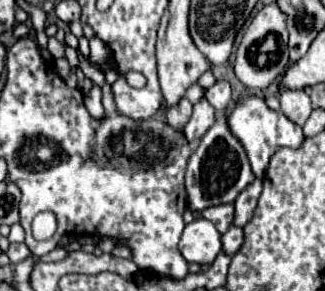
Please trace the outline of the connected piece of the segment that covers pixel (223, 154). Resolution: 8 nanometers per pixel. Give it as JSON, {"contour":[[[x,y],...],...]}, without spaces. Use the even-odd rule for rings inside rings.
{"contour":[[[227,113],[219,115],[213,123],[213,127],[201,137],[197,149],[189,157],[187,173],[185,173],[185,189],[187,189],[187,201],[189,209],[193,213],[201,213],[207,207],[221,205],[221,203],[233,203],[235,197],[255,179],[247,153],[241,145],[241,141],[231,133],[227,125]]]}

